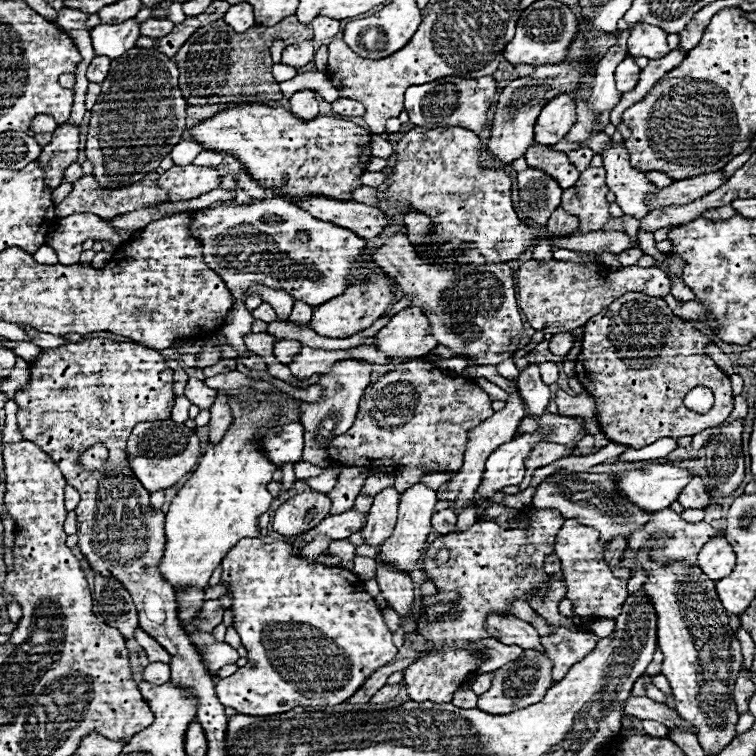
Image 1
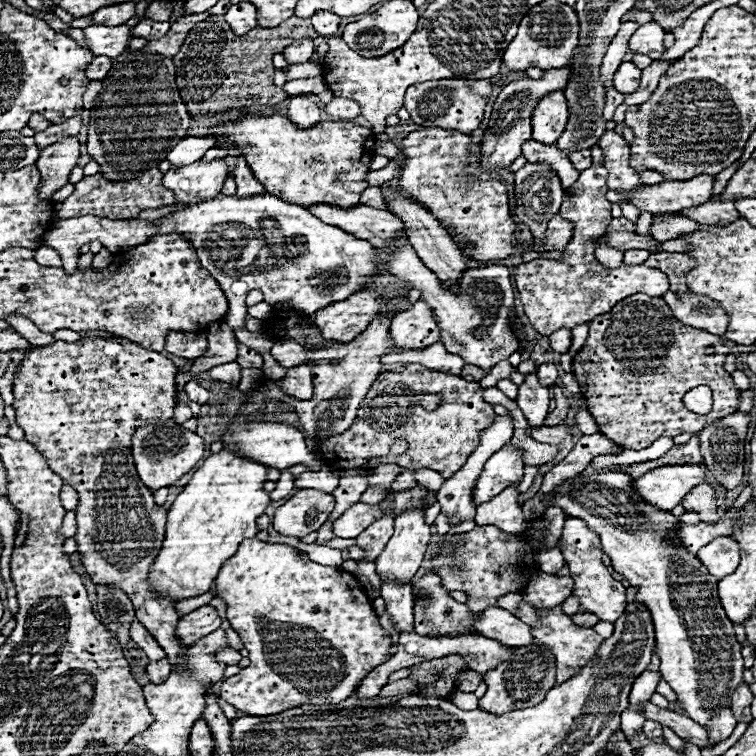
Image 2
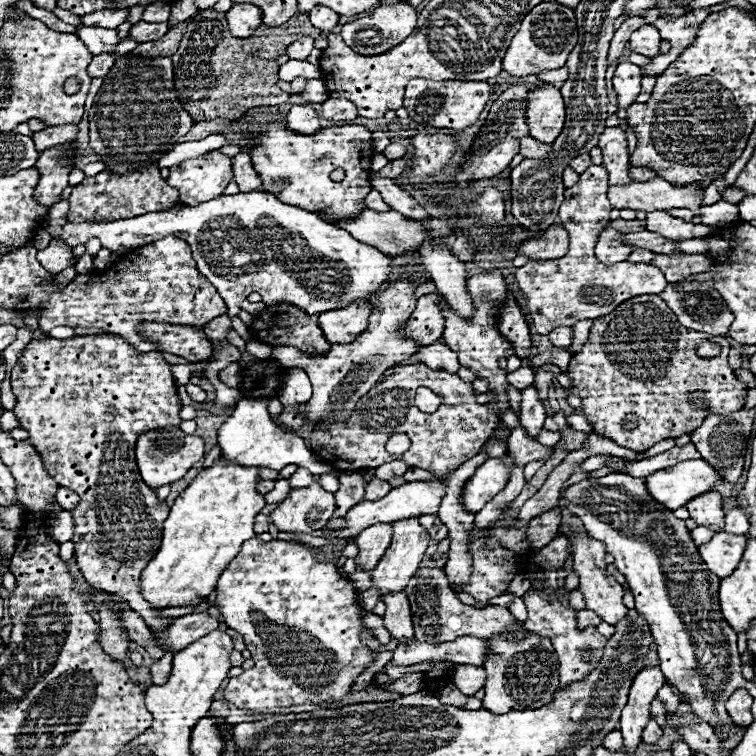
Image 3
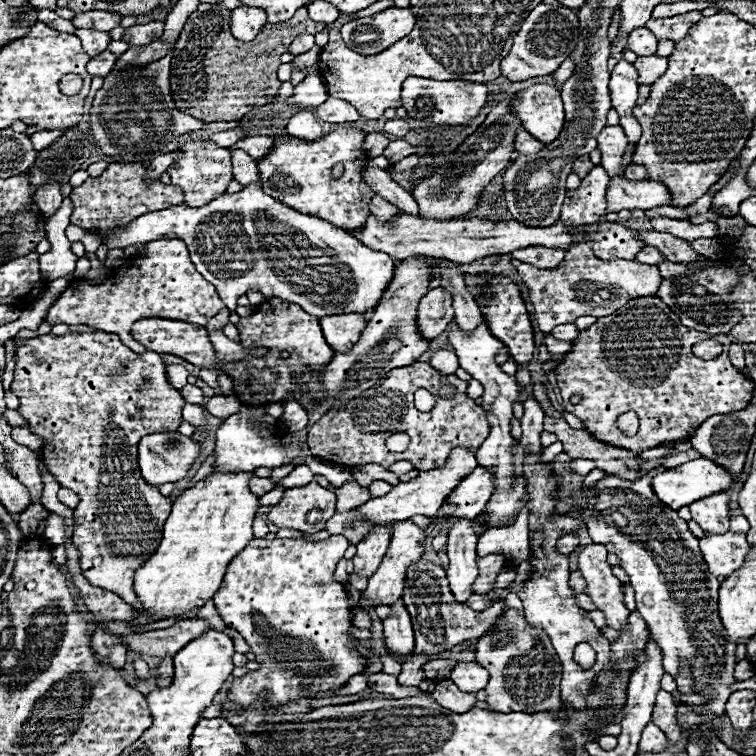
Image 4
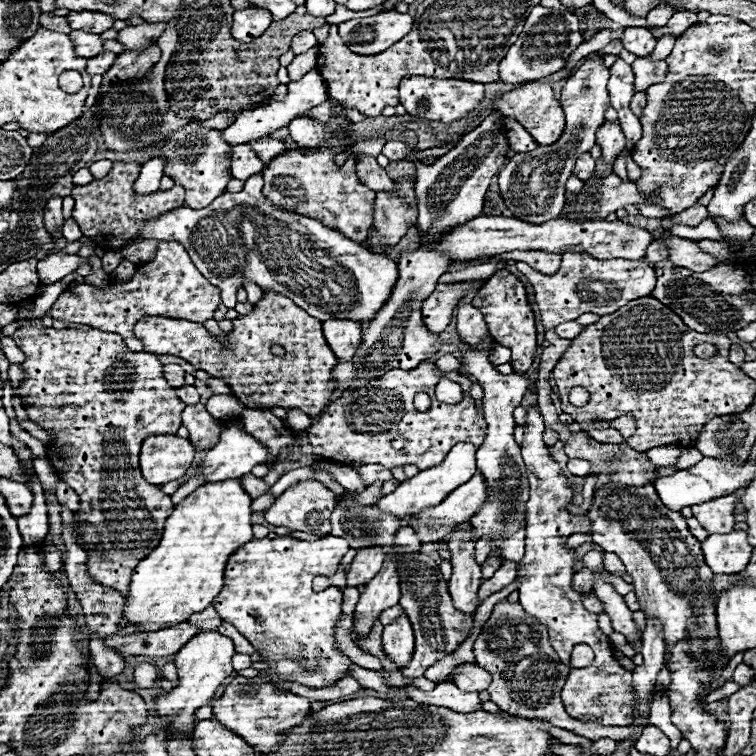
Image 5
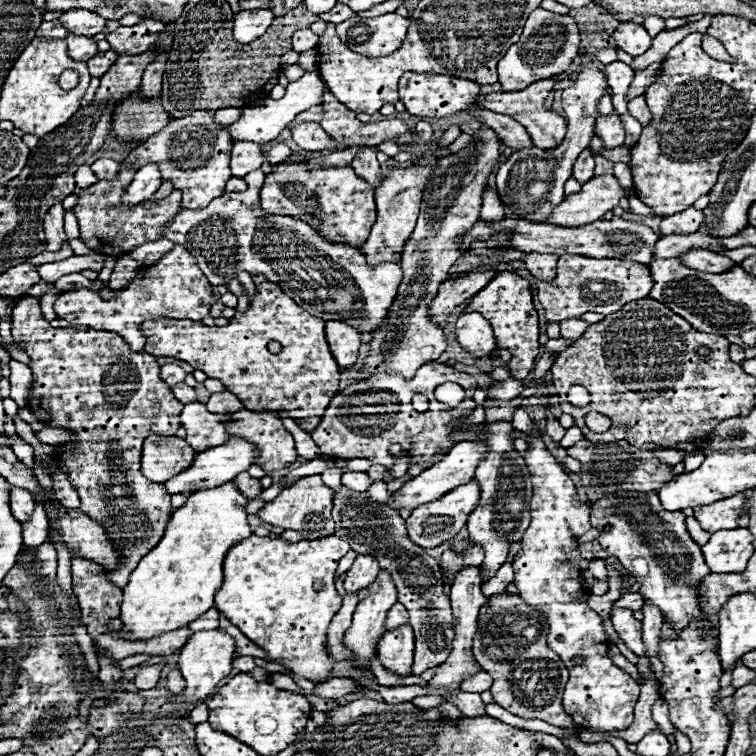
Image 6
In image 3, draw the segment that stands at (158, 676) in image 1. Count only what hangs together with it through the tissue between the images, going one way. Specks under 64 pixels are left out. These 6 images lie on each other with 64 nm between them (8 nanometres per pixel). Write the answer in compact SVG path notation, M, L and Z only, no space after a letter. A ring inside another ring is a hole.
M164 654L160 660L156 660L150 666L152 682L154 684L166 684L168 682L168 676L170 676L170 670L172 670L172 654Z

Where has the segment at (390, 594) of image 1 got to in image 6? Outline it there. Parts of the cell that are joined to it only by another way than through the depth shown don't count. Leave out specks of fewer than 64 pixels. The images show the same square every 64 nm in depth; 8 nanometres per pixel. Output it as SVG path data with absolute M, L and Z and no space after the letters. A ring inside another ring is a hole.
M400 626L396 630L386 630L378 642L378 660L382 666L398 676L412 674L414 656L414 632L410 626Z

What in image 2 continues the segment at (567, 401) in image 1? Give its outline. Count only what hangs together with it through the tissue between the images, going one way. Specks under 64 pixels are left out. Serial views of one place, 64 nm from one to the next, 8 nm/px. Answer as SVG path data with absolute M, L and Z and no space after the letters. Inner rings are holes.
M554 388L554 397L556 400L556 408L548 413L545 424L547 426L558 425L561 420L564 420L568 414L568 402L566 402L566 396L562 394L562 388Z

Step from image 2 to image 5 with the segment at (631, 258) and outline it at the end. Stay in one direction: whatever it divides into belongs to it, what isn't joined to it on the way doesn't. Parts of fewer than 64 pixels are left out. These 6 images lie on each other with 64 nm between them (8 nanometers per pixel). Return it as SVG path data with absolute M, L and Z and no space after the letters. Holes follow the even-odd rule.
M654 240L654 242L648 246L648 250L646 250L646 260L648 260L648 264L656 264L656 262L660 262L660 260L664 260L664 258L668 258L668 246L666 246L662 240Z

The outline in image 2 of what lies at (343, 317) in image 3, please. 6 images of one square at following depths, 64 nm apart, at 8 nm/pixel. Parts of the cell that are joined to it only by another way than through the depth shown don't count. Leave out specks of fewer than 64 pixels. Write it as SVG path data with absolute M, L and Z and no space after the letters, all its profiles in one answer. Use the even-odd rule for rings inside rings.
M364 288L364 292L356 292L344 302L318 310L314 322L326 340L350 342L368 328L376 314L380 314L382 304L384 300L374 290Z

